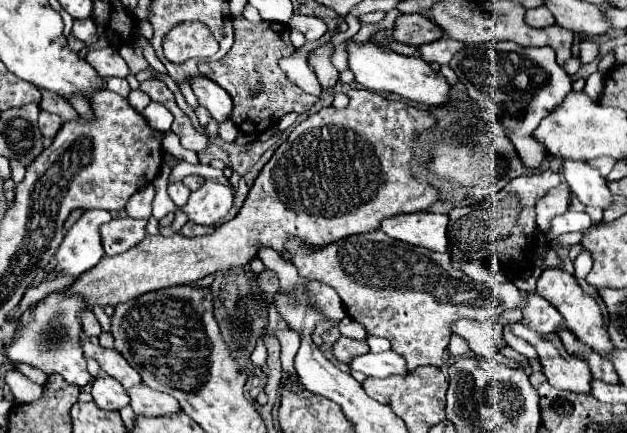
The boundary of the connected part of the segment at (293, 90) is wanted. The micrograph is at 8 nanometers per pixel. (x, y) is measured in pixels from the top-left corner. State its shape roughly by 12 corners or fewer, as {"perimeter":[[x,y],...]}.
{"perimeter":[[233,20],[225,58],[201,74],[233,98],[229,120],[259,136],[319,96],[279,60],[295,52],[289,26]]}

